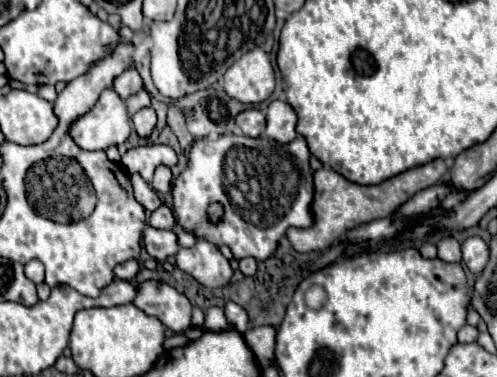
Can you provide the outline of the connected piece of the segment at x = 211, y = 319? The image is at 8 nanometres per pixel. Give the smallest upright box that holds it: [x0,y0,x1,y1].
[204,308,228,332]

